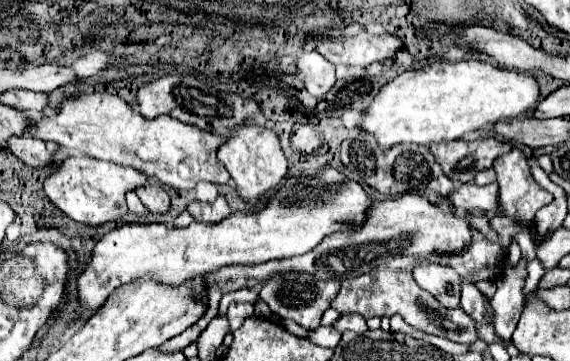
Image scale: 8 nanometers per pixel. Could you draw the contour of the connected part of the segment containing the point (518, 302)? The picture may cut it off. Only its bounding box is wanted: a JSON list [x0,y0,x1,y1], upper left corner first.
[490,259,528,341]

